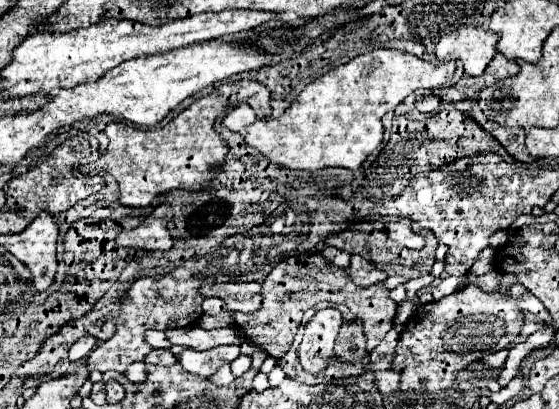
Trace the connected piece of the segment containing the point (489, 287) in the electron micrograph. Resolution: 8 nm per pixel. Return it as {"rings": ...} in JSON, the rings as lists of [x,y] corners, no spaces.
{"rings":[[[490,271],[490,273],[486,273],[486,275],[468,273],[468,275],[464,275],[464,279],[462,279],[462,283],[460,283],[458,289],[464,289],[464,287],[468,287],[468,285],[476,285],[476,287],[480,287],[484,293],[496,293],[498,289],[502,289],[500,279],[498,279],[498,275],[496,275],[494,271]]]}

